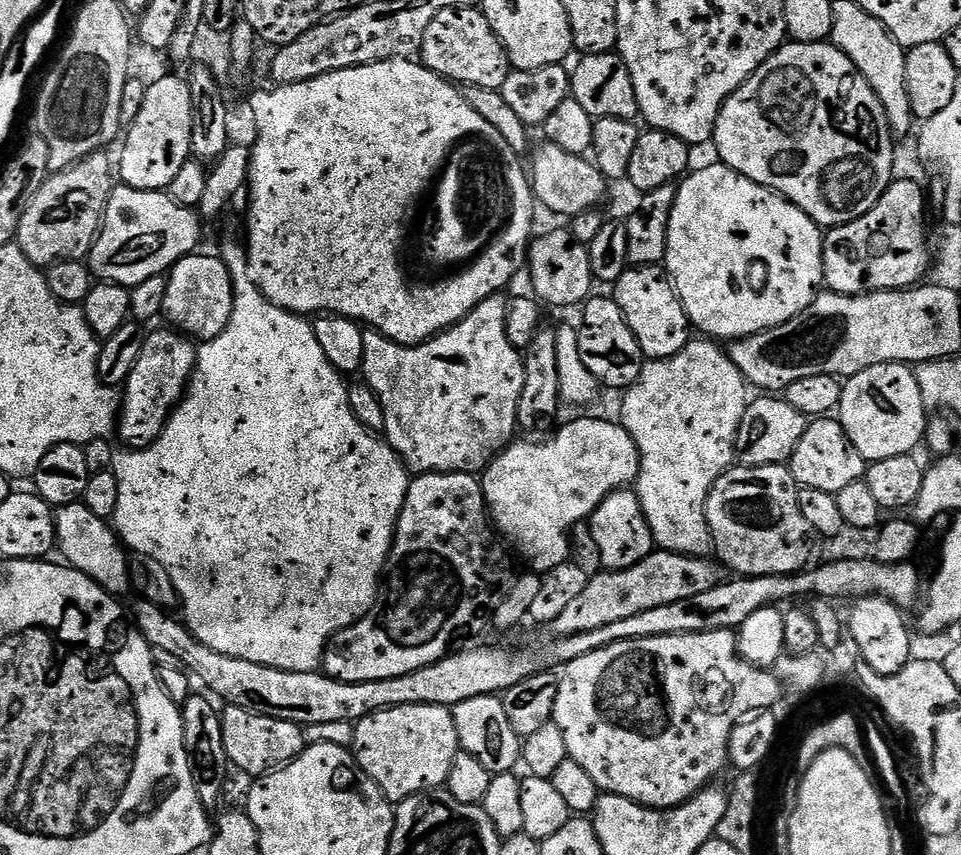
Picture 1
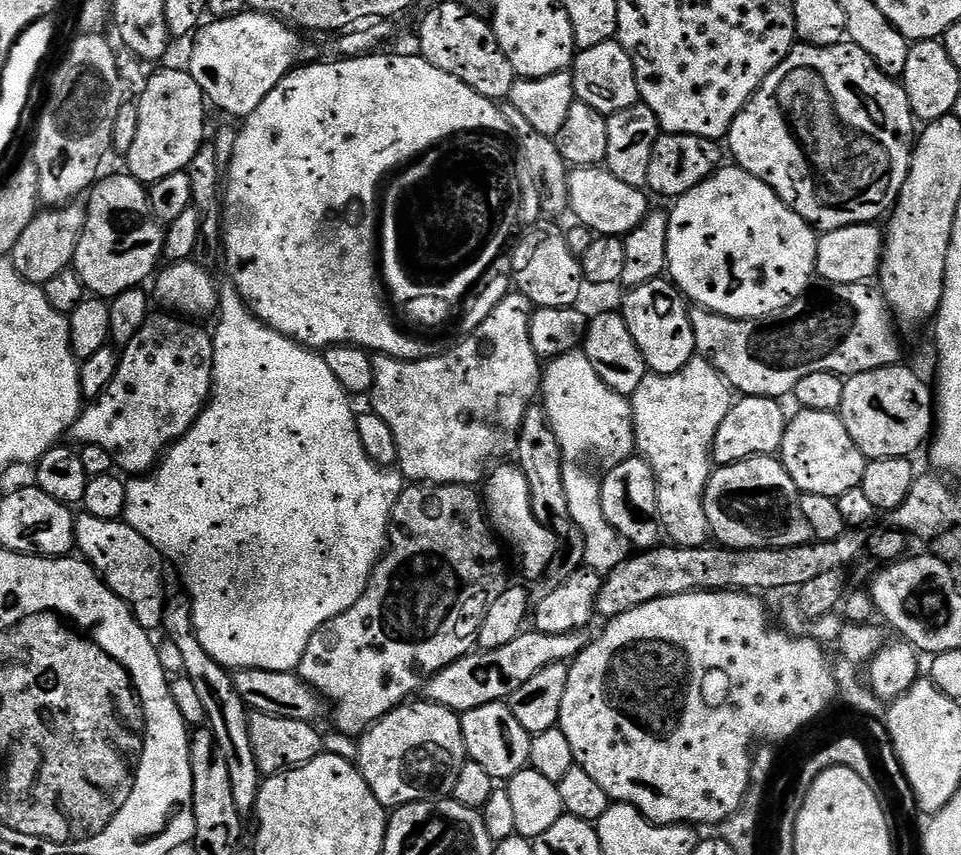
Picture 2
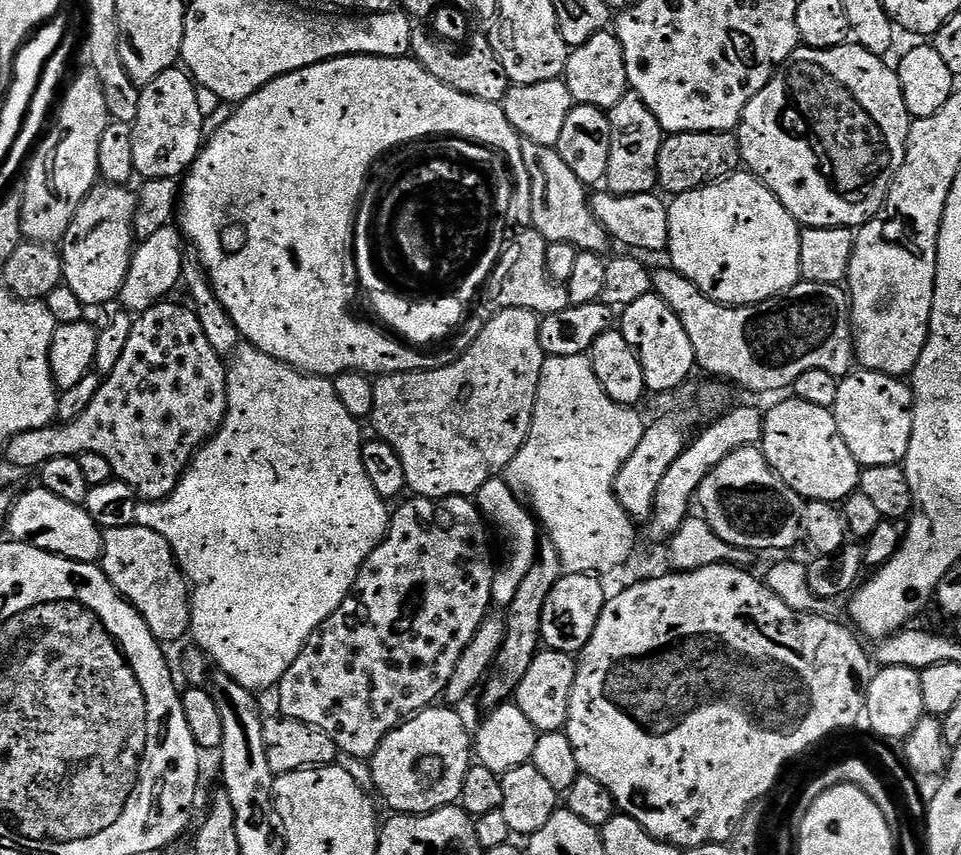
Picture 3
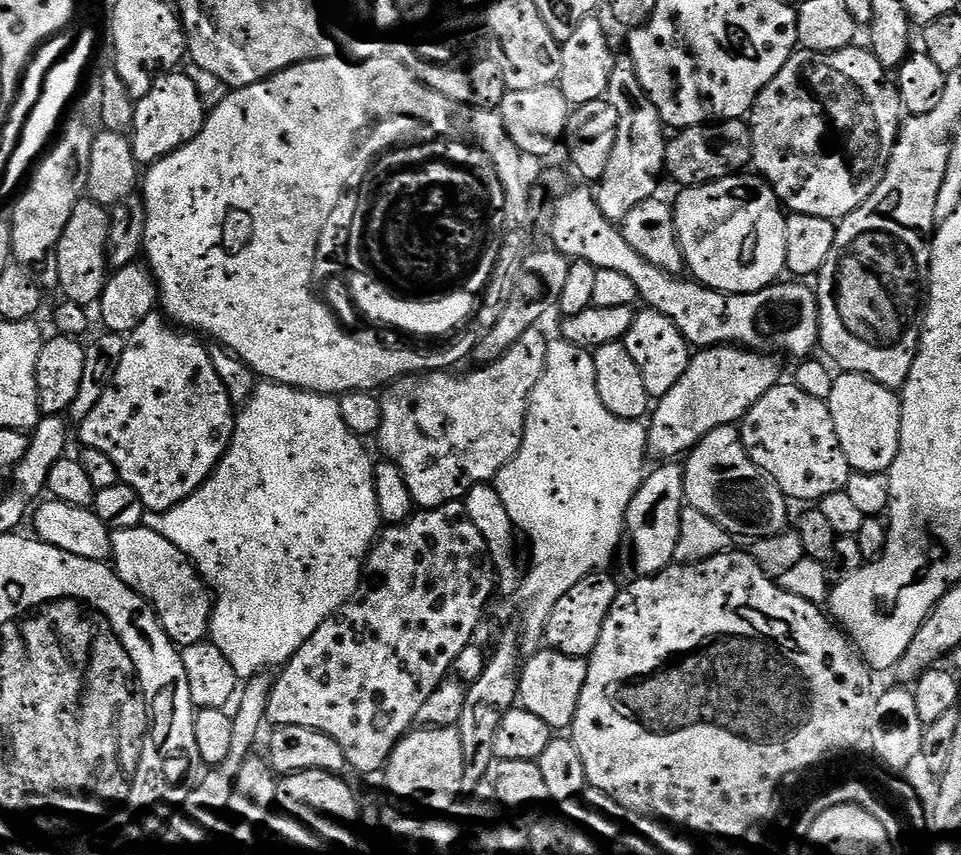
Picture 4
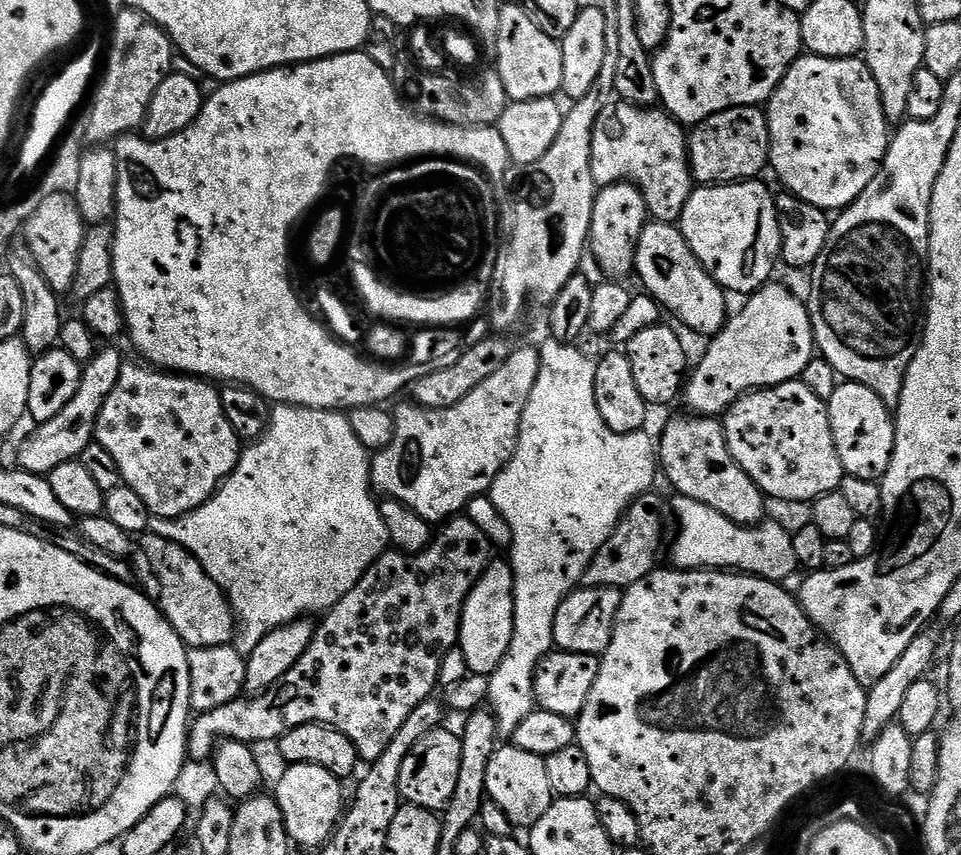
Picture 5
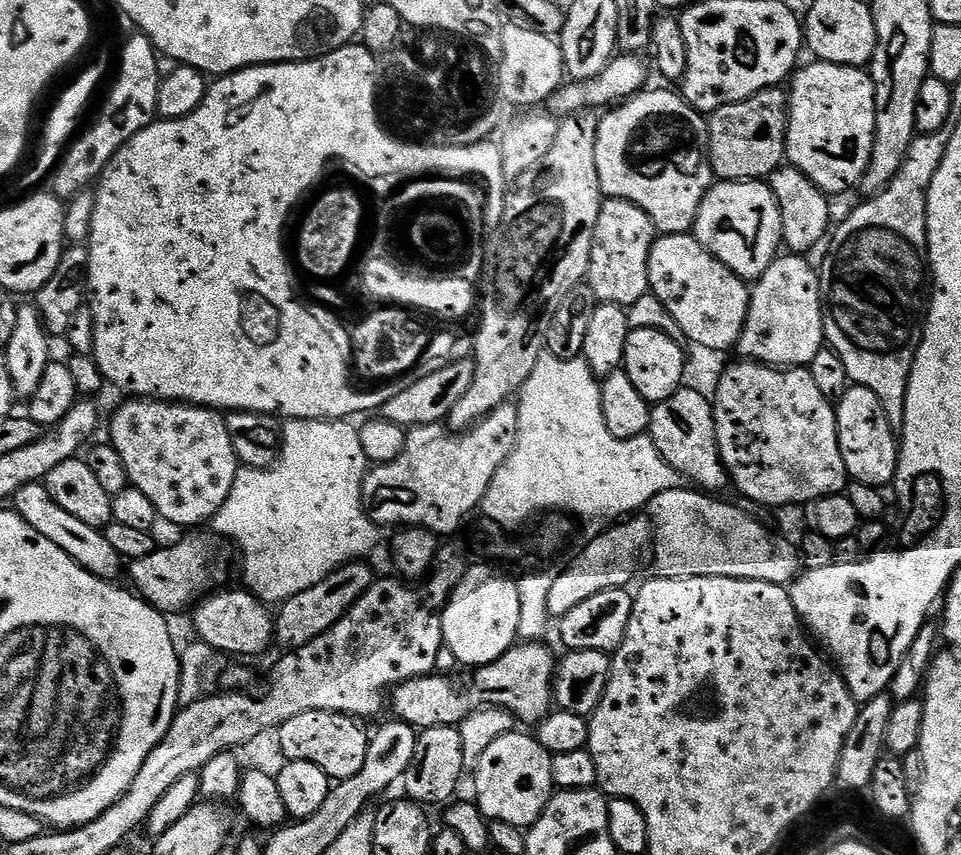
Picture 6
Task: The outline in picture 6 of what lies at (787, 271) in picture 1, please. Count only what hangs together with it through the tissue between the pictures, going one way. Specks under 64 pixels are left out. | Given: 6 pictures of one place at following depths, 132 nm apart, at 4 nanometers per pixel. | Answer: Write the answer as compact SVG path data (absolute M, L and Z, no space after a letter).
M758 180L713 183L696 215L694 235L706 251L714 254L714 258L718 258L729 270L738 274L741 280L759 280L760 275L772 265L782 248L782 218L771 187Z

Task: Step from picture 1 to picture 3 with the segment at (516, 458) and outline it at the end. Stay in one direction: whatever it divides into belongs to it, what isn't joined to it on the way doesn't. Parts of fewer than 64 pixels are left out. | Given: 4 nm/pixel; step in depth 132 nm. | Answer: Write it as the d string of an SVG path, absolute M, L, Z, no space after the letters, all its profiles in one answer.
M497 478L486 482L486 486L482 486L480 491L476 493L474 497L474 503L477 508L480 509L481 516L484 517L485 521L493 529L496 528L504 535L504 540L508 543L508 561L502 564L502 567L497 571L496 577L494 578L494 590L492 591L492 603L500 610L507 609L510 602L514 602L514 594L518 594L518 586L522 586L522 578L526 578L526 574L530 574L530 566L534 566L536 561L536 553L538 551L538 543L536 544L536 528L538 532L538 524L534 519L533 513L529 511L527 507L524 508L522 505L521 497L517 496L508 486L507 480L503 478Z

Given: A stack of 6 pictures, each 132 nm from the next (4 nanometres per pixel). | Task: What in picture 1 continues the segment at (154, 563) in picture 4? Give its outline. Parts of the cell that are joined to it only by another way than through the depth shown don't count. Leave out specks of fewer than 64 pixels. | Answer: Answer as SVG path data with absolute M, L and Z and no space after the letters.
M82 502L62 504L55 509L56 542L58 552L71 567L86 574L100 588L105 588L113 596L123 597L127 588L133 587L130 552L116 535L115 527L109 521L90 514L90 510Z

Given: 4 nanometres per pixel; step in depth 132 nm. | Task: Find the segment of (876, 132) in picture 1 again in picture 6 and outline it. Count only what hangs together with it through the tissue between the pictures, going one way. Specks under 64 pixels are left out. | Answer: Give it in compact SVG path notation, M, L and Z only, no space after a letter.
M823 62L811 63L806 65L804 69L801 67L790 80L792 88L790 87L788 92L788 133L786 134L786 146L784 147L786 160L791 167L797 168L802 174L806 174L806 178L810 178L810 182L814 182L814 186L821 188L825 194L848 192L855 184L857 187L863 181L874 150L874 142L876 141L876 91L874 90L874 82L864 68L851 68L841 64L825 64Z

